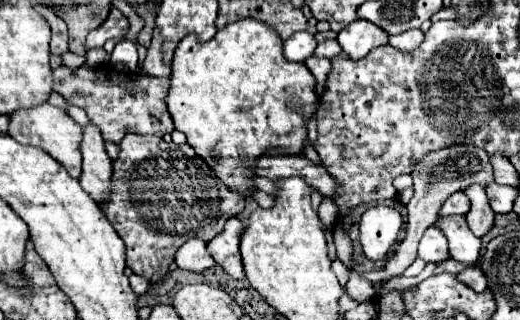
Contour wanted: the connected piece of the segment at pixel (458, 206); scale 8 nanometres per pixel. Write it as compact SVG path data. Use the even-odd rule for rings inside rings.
M455 192L455 196L449 196L441 208L441 216L451 216L451 214L467 214L469 212L469 200L463 192Z

